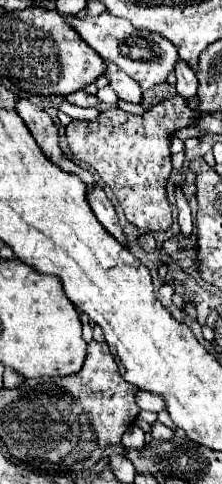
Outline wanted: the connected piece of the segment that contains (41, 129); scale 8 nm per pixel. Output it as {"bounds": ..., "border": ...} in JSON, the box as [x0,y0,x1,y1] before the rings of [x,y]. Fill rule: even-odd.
{"bounds":[17,101,95,191],"border":[[[19,101],[19,103],[17,103],[17,113],[19,113],[21,119],[25,121],[27,129],[31,131],[31,135],[33,135],[33,139],[37,141],[39,149],[43,151],[43,155],[45,155],[51,163],[55,163],[57,167],[65,169],[67,173],[73,173],[73,175],[81,177],[81,179],[87,183],[87,189],[91,191],[93,185],[95,185],[95,177],[93,177],[89,171],[77,167],[71,159],[67,159],[67,157],[61,153],[61,149],[59,149],[59,135],[57,135],[57,127],[55,127],[53,119],[51,119],[43,109],[31,105],[29,101]]]}

